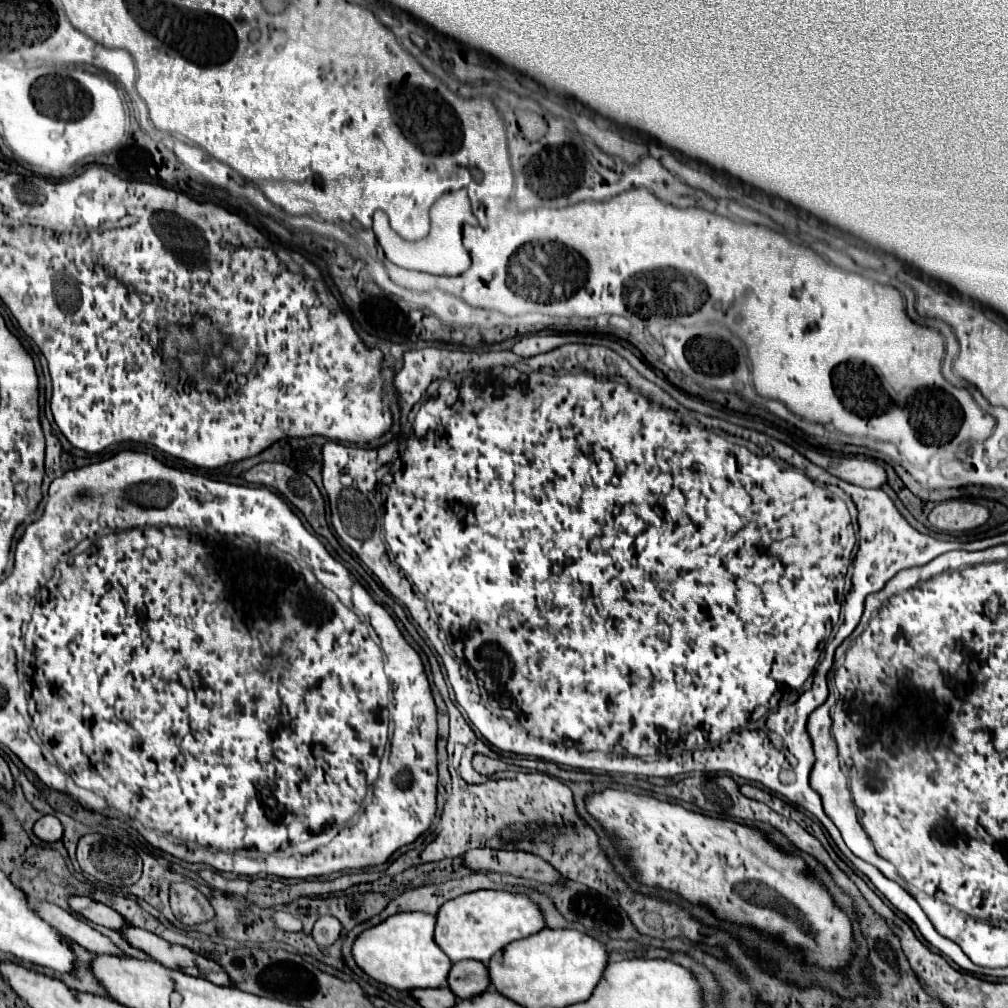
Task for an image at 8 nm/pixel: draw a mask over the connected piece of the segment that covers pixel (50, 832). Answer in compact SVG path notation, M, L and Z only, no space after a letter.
M44 815L36 821L34 833L42 841L58 841L58 839L62 839L62 823L54 815Z

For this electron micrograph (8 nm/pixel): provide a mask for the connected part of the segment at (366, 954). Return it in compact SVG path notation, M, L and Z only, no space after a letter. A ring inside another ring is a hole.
M422 911L396 913L380 925L362 931L354 941L352 953L366 975L394 989L412 991L426 987L444 987L448 973L452 969L452 961L434 941L434 929L436 915Z

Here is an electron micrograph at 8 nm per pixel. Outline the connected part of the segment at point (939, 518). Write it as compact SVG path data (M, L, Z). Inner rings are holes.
M964 499L942 501L930 511L928 521L942 531L968 531L984 525L990 519L990 509Z

